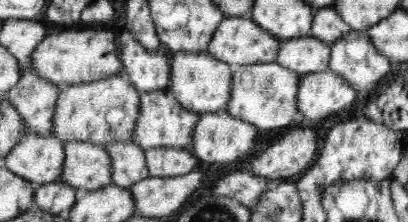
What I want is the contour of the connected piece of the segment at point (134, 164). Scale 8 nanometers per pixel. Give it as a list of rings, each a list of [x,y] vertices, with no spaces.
[[[133,141],[116,142],[106,146],[112,161],[112,184],[122,189],[149,177],[145,151]]]

